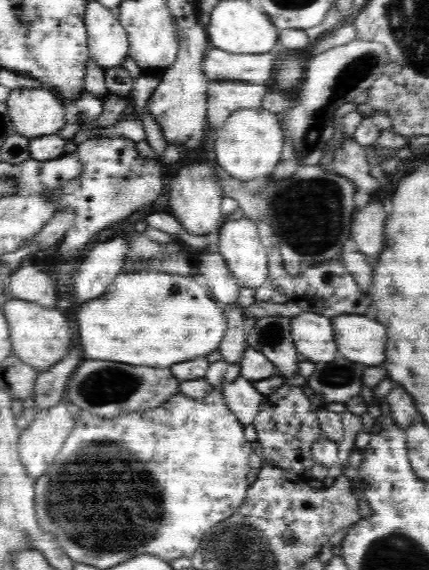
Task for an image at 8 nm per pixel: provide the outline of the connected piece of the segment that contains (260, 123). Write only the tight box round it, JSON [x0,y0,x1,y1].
[215,108,286,182]

